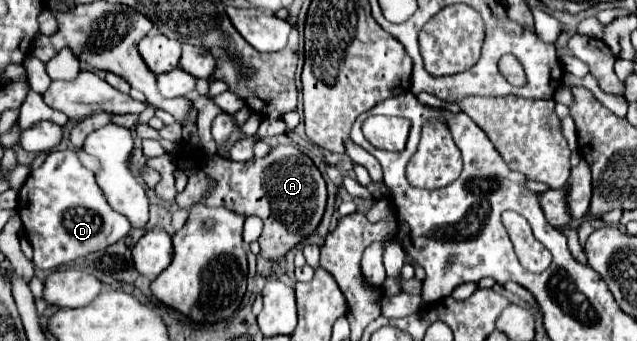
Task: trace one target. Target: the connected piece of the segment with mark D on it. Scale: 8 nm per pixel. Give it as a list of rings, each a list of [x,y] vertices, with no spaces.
[[[71,149],[53,151],[39,169],[31,171],[19,191],[17,211],[25,237],[33,247],[33,263],[37,269],[57,269],[93,251],[107,249],[131,229],[131,223],[109,207],[103,191],[95,183],[93,171],[83,167]]]

